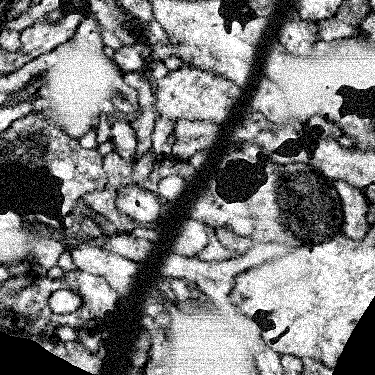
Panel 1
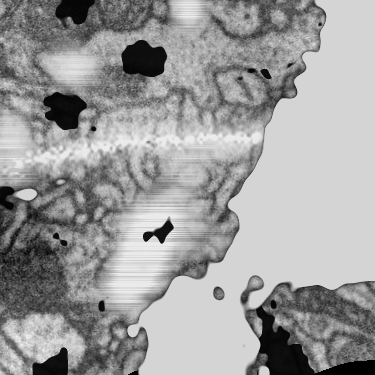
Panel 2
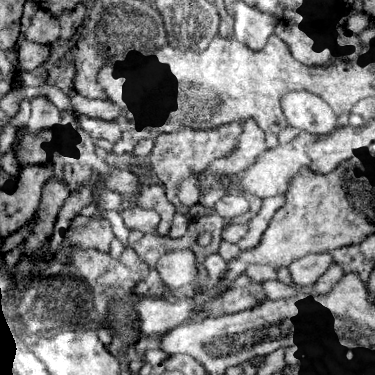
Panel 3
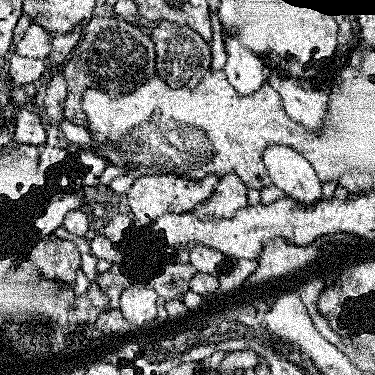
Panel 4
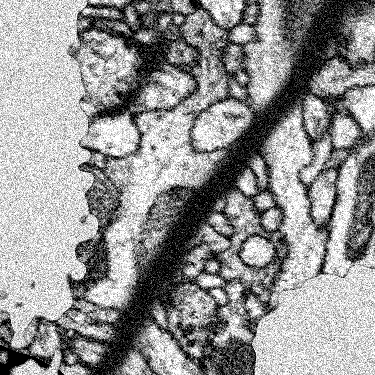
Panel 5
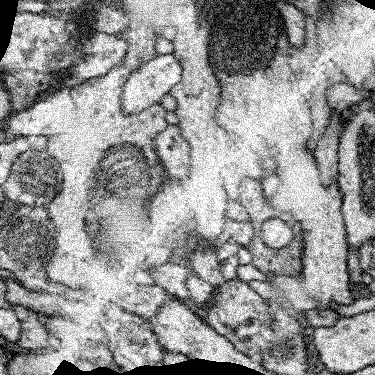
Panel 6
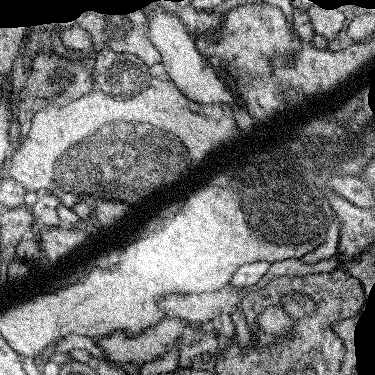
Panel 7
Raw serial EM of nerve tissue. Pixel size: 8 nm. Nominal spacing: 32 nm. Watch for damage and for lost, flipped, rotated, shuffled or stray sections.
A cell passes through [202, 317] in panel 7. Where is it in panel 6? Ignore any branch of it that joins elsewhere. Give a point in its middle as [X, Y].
[326, 158]

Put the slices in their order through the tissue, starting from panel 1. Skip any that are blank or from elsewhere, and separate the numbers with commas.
1, 2, 3, 4, 5, 6, 7

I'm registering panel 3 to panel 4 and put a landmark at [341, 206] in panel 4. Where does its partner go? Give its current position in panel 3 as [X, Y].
[357, 131]

